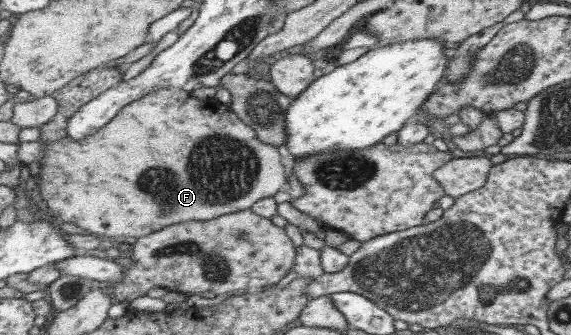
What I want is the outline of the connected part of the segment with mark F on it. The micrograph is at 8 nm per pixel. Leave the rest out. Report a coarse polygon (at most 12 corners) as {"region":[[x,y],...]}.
{"region":[[160,89],[20,144],[63,222],[108,238],[251,210],[279,149]]}

